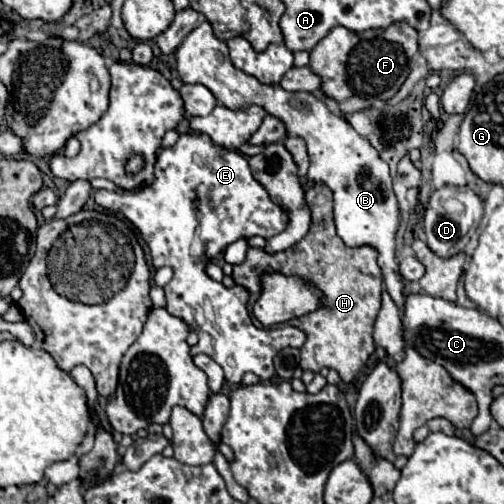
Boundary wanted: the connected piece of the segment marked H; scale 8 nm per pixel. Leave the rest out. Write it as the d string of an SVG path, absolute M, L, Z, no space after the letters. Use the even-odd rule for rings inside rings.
M316 182L306 192L306 204L310 208L312 226L308 234L284 252L269 254L262 248L250 248L246 260L234 266L234 284L244 286L249 292L248 312L257 328L264 326L253 316L252 310L261 294L259 276L264 272L278 272L286 276L300 276L314 288L322 292L320 308L304 314L302 318L290 320L290 325L298 326L306 332L306 344L300 351L299 366L318 374L322 368L332 368L340 374L344 384L352 383L363 370L372 352L376 350L372 328L381 307L382 272L376 264L378 252L372 246L348 248L334 230L334 220L330 214L332 194L324 182Z

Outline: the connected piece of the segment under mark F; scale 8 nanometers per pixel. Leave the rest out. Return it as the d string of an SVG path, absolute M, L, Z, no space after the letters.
M402 24L388 26L384 30L366 30L356 34L342 26L334 28L324 40L310 52L310 70L320 76L320 90L338 102L344 114L354 114L370 108L376 98L390 100L396 96L410 72L410 60L418 52L418 32L412 28L412 36L404 32Z

